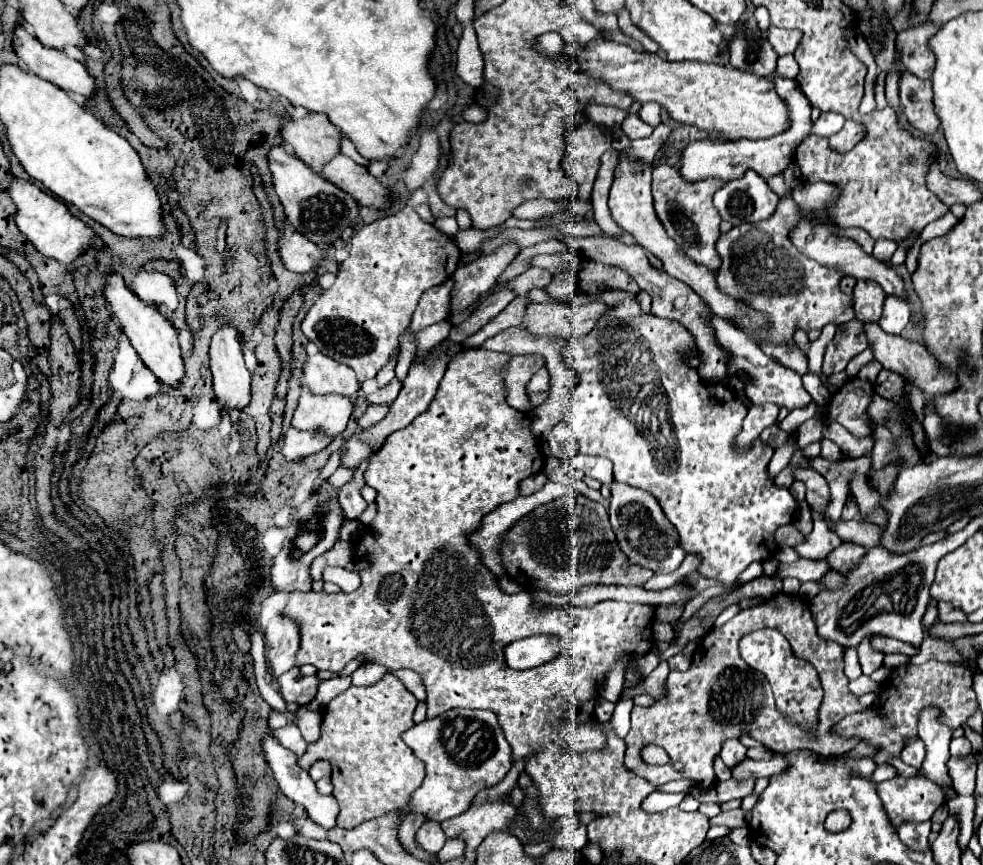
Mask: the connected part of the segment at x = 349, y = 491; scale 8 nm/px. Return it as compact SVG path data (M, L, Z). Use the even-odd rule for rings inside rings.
M368 460L358 464L358 472L356 472L354 480L344 484L342 490L340 490L340 504L342 504L348 520L356 520L366 510L366 506L368 506L366 500L360 496L360 486L364 484L364 478L362 478L364 468L368 468Z

